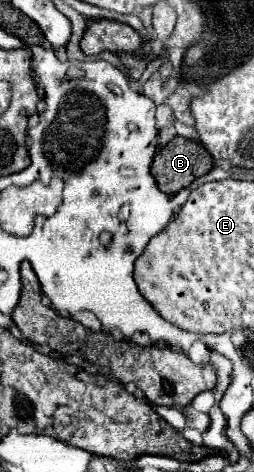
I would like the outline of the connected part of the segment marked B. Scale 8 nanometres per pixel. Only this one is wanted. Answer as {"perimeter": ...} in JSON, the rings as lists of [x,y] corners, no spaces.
{"perimeter":[[[176,136],[156,152],[152,174],[156,176],[160,190],[176,194],[182,188],[188,188],[196,178],[208,174],[212,166],[214,158],[200,142]]]}

